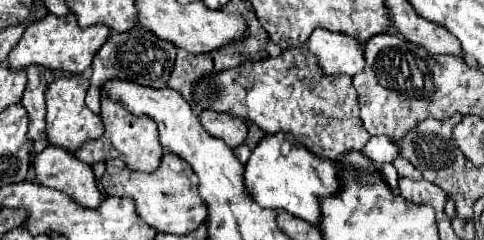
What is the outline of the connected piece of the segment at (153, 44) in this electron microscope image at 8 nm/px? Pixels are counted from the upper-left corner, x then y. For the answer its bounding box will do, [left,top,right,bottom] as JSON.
[86,27,176,113]

